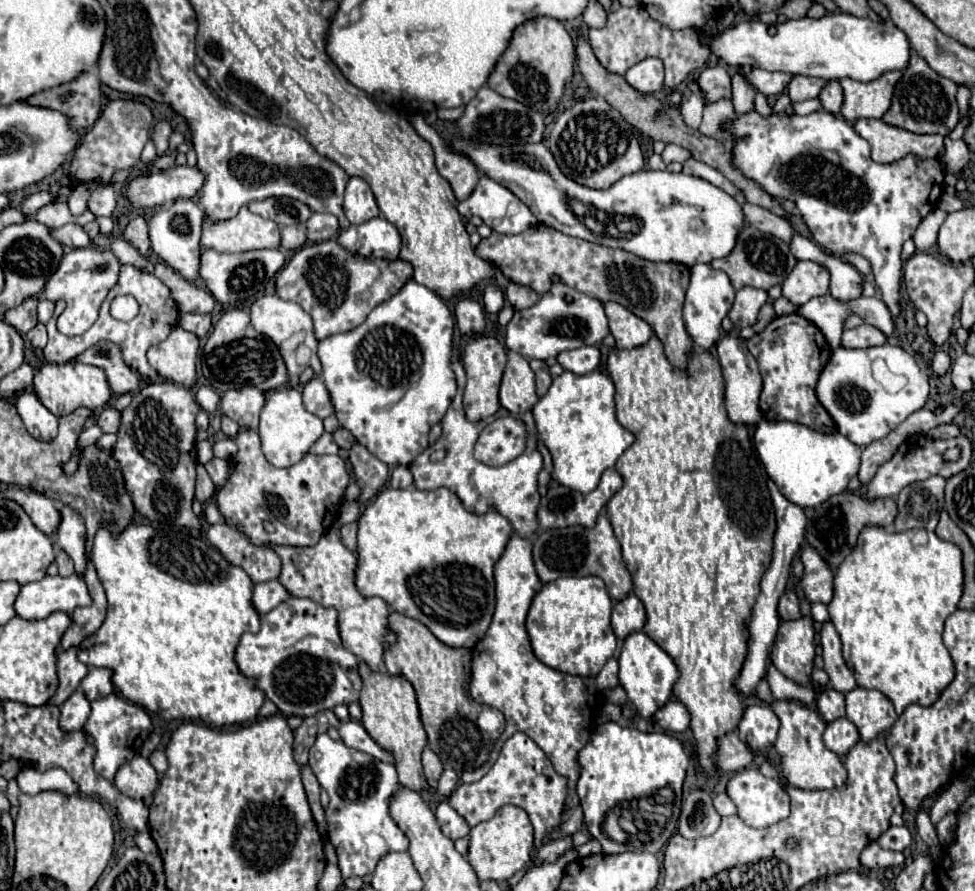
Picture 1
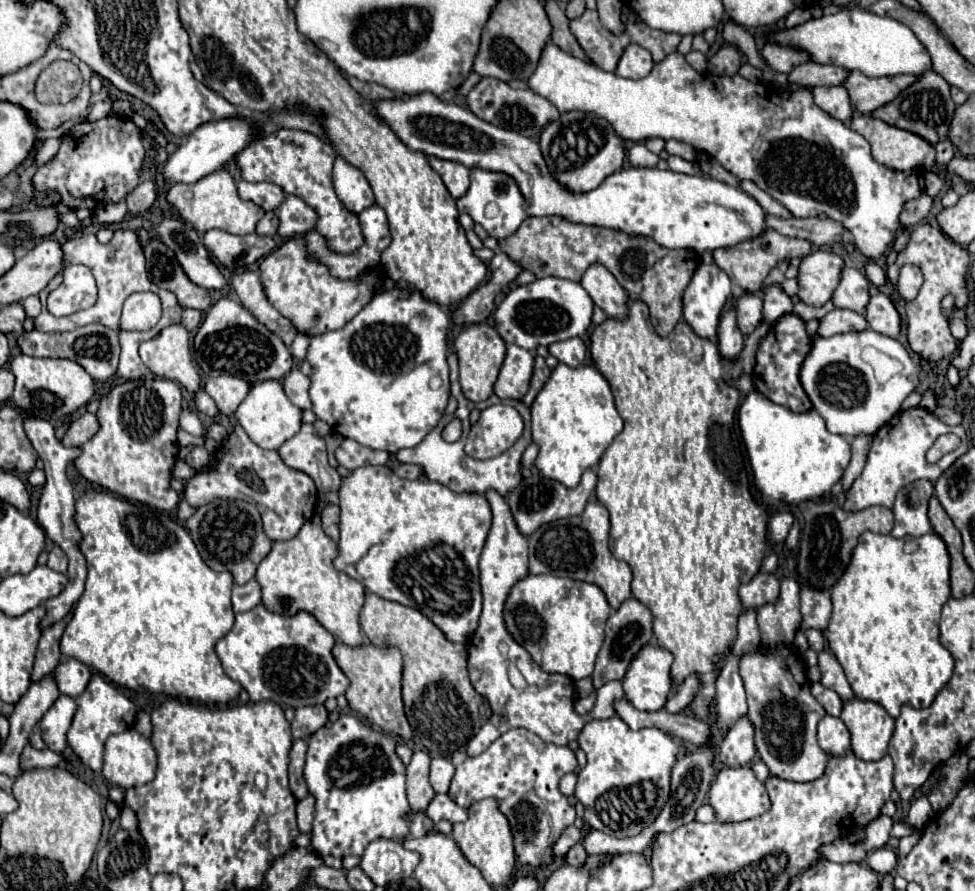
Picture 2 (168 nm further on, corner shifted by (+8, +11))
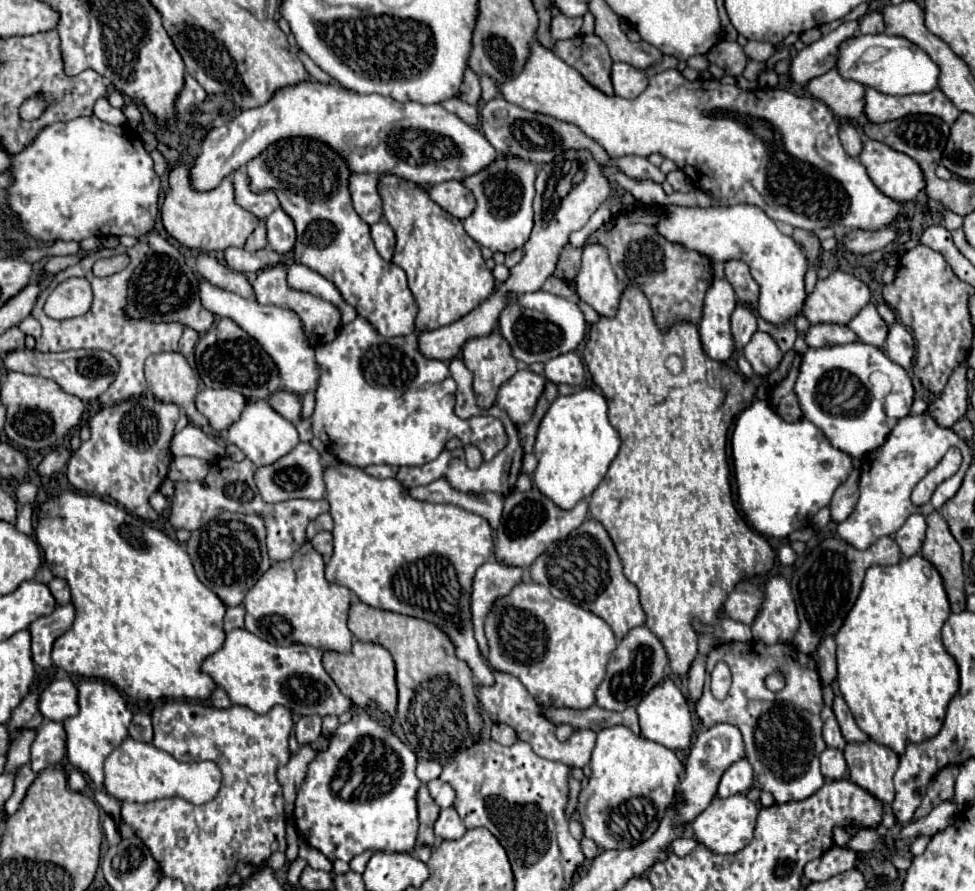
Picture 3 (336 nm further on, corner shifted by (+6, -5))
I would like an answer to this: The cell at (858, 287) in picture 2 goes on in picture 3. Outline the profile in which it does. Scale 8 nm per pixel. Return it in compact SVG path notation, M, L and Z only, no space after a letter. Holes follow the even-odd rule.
M868 302L848 324L862 342L872 344L876 348L884 348L884 338L888 332L888 324L878 316L876 306Z

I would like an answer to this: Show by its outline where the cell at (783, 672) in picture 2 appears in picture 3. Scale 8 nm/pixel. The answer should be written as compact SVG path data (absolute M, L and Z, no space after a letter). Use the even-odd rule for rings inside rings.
M728 642L722 646L716 646L708 654L706 662L706 684L704 684L704 694L696 702L696 712L706 728L718 724L718 722L730 722L738 724L744 744L746 744L746 756L754 766L756 780L760 782L762 790L770 792L776 802L790 802L790 800L804 800L818 792L824 784L824 776L820 772L818 756L824 752L826 742L822 740L822 720L820 720L820 710L824 706L822 702L822 682L816 670L816 664L812 656L798 652L792 644L774 644L766 646L762 642ZM716 662L726 662L732 670L732 686L726 696L726 700L718 702L712 692L710 692L710 672L714 670ZM774 672L782 672L784 676L784 688L778 692L772 692L766 688L766 678Z

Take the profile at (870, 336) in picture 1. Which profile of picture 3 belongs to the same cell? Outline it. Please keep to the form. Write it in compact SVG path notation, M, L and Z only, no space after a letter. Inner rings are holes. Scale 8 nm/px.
M816 324L810 326L806 334L806 344L810 348L826 348L836 344L850 344L856 342L858 336L844 324Z

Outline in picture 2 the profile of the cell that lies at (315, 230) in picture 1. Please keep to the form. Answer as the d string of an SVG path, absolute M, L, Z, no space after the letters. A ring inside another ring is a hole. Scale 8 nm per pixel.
M286 196L284 204L276 208L276 216L280 220L278 226L278 236L282 238L292 238L292 236L304 236L306 232L314 230L318 214L314 208L304 204L298 196Z

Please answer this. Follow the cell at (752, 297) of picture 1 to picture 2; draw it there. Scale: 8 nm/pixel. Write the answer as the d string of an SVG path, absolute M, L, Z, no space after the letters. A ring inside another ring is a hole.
M744 294L736 302L736 310L738 310L738 326L740 326L742 334L750 334L760 326L760 322L762 322L762 300L758 296Z

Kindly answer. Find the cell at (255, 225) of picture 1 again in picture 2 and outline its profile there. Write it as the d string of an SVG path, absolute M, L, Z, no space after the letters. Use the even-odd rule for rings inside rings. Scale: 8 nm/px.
M224 168L208 174L206 178L198 180L194 184L172 184L168 188L166 200L172 208L178 210L182 220L190 222L198 232L208 232L212 228L220 228L220 230L226 230L230 234L244 236L244 234L252 234L256 228L256 222L264 216L262 208L258 208L252 202L240 200L238 192L236 192L234 178Z

